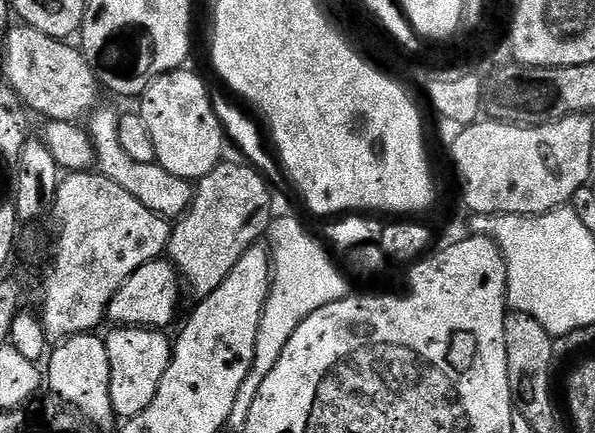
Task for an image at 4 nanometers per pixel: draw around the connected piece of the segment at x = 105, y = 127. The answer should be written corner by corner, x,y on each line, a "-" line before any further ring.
99,107
88,118
88,136
90,144
94,146
97,172
112,179
112,183
120,183
120,187
124,187
124,191
128,191
128,195
140,199
140,203
144,203
144,207
148,207
148,211
156,211
156,215
167,219
181,217
192,203
195,186
191,182
164,171
164,167
160,164
136,163
136,159
128,156
124,147
120,147
119,116
119,110

